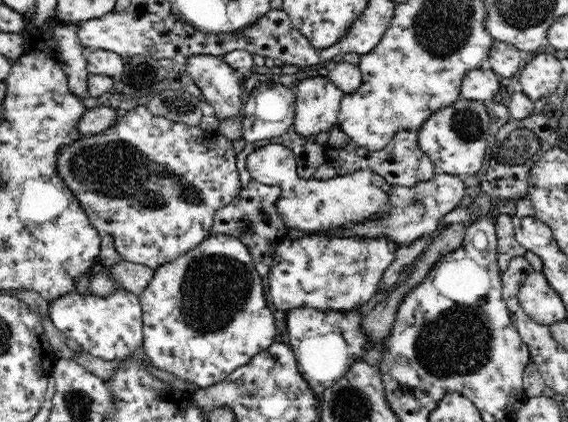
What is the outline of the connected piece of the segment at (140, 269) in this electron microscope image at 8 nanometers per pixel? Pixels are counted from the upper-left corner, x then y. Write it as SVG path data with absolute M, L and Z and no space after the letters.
M129 261L111 265L109 268L113 269L114 280L122 284L122 288L127 292L135 293L137 296L144 292L155 274L155 268Z

